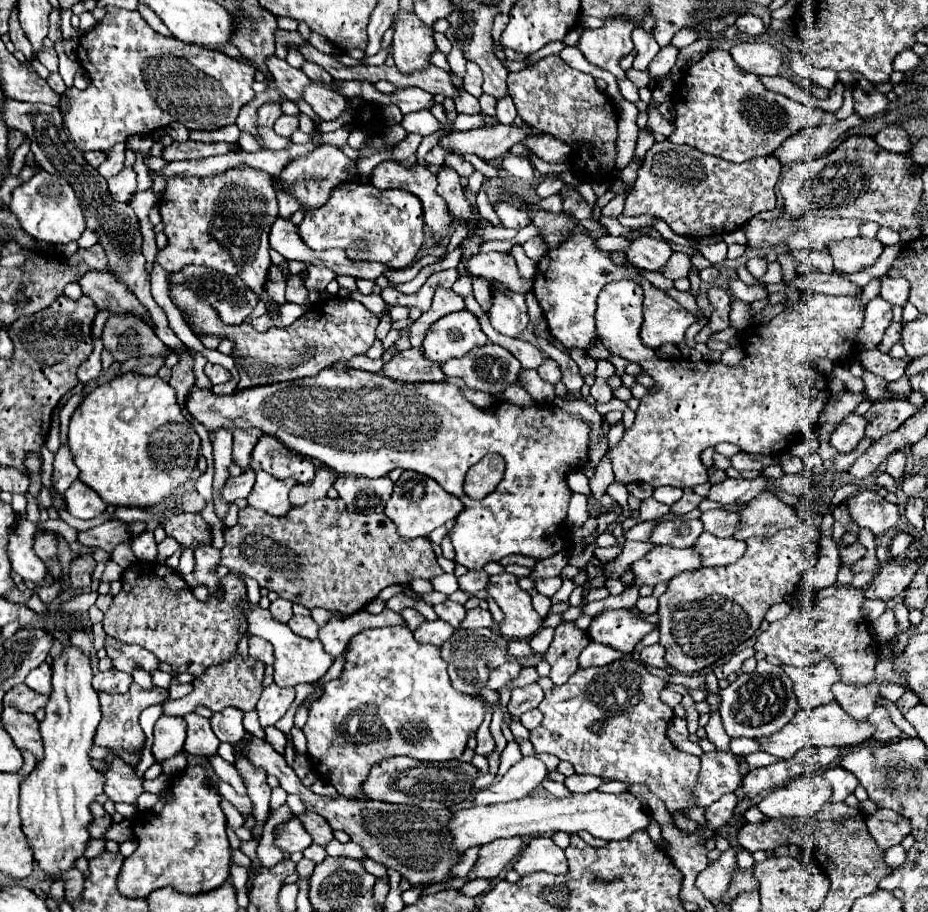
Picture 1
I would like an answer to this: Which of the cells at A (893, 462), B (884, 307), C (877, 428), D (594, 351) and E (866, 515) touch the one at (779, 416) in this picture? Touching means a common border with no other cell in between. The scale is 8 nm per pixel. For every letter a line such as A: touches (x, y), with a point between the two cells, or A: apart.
A: apart
B: touches (860, 328)
C: apart
D: touches (603, 345)
E: apart

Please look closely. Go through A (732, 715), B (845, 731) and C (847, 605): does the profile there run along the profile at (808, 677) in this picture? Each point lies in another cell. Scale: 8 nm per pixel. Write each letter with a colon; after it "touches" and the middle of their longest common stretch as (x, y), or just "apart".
A: touches (792, 683)
B: touches (817, 707)
C: touches (815, 663)

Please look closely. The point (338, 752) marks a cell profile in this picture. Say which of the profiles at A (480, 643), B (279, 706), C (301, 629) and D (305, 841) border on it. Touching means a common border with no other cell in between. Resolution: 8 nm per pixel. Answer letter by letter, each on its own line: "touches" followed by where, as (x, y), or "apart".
A: touches (449, 676)
B: apart
C: apart
D: apart

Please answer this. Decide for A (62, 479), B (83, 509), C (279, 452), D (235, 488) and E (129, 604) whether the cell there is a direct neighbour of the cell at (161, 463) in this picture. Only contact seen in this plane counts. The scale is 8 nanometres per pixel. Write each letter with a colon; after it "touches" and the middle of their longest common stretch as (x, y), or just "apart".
A: touches (73, 459)
B: touches (93, 490)
C: apart
D: apart
E: apart

